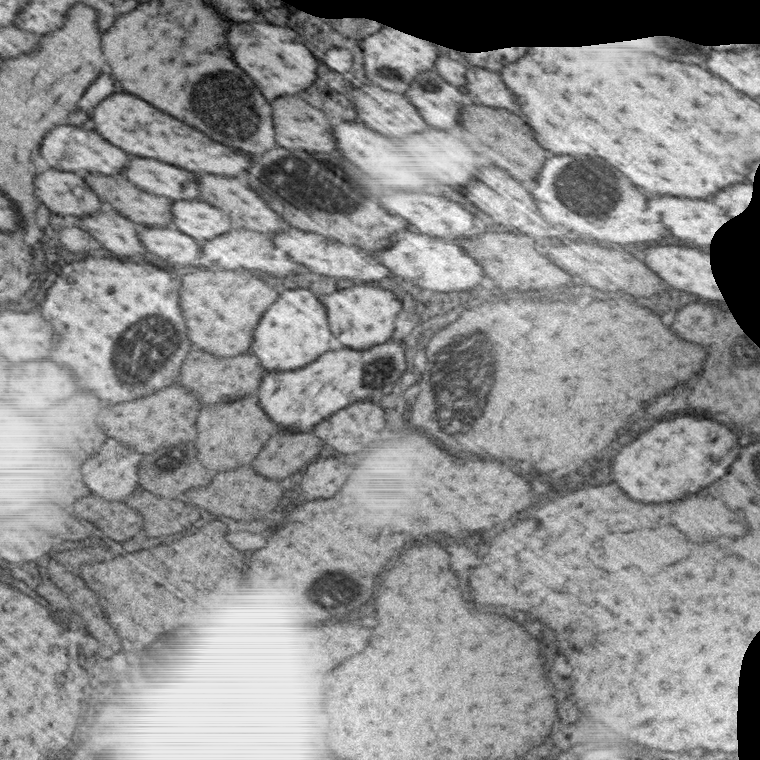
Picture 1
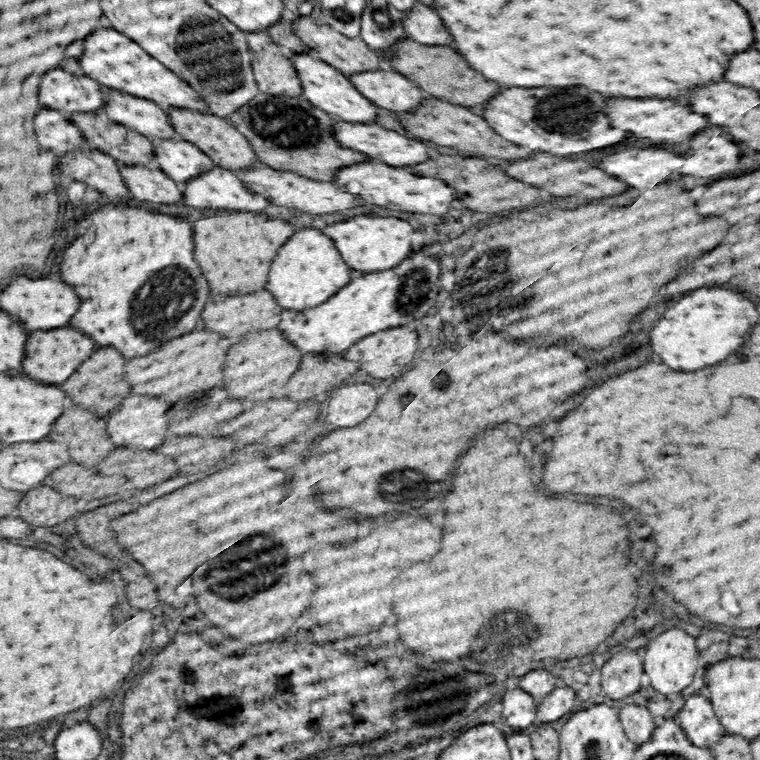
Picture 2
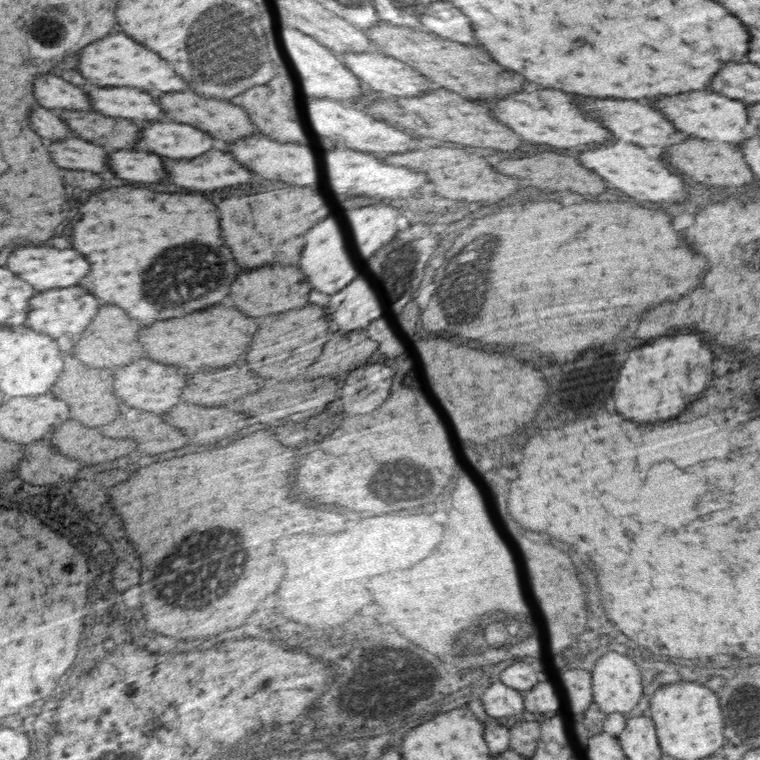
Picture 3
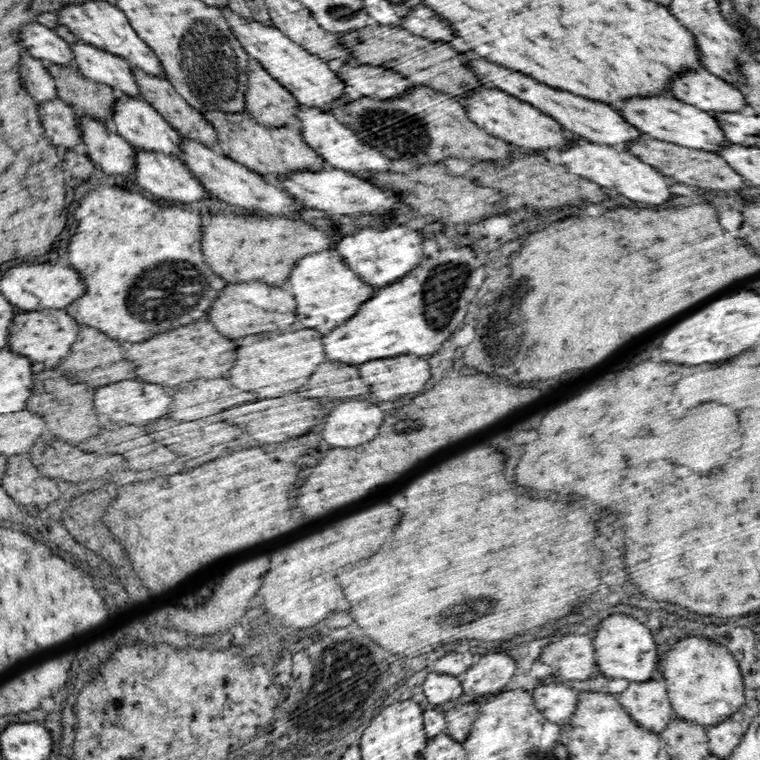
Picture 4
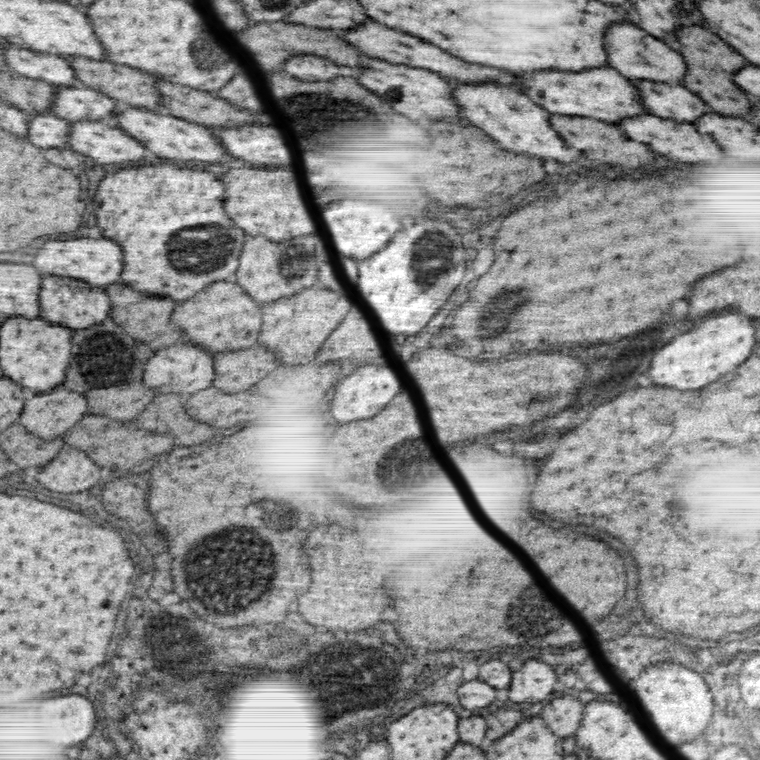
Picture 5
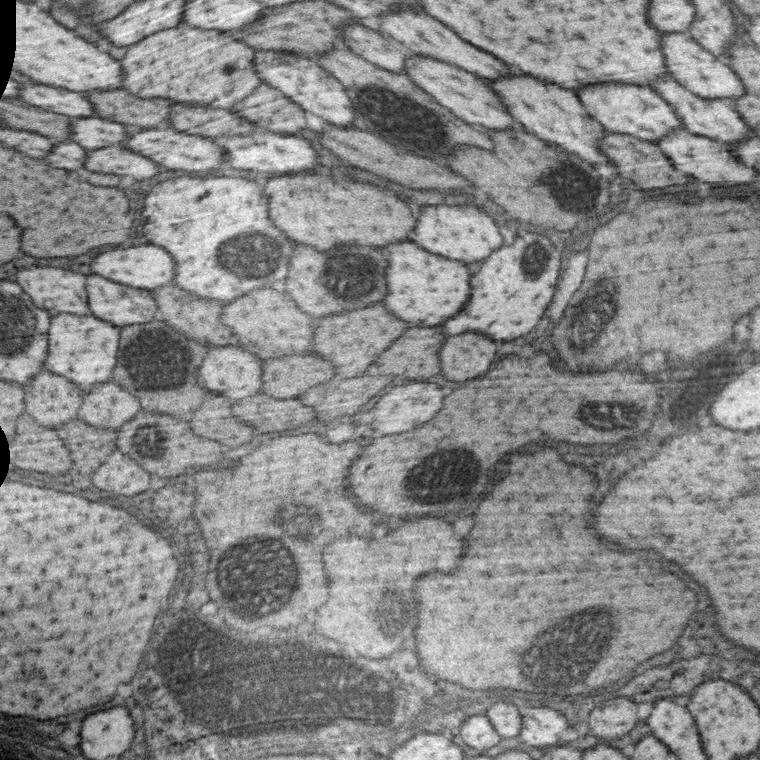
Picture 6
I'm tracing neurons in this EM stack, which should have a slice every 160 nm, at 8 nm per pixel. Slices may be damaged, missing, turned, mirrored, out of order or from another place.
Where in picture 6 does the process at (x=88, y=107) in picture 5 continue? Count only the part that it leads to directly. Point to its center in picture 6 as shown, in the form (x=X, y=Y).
(x=96, y=134)

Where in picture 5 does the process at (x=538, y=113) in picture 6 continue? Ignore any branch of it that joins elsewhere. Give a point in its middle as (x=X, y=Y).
(x=524, y=129)

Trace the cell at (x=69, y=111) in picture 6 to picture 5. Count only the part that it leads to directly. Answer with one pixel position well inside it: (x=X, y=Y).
(x=44, y=67)

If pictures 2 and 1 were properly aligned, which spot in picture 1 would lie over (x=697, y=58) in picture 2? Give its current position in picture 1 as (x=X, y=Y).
(x=696, y=150)

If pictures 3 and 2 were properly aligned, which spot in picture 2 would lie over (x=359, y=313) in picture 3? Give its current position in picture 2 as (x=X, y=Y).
(x=344, y=332)

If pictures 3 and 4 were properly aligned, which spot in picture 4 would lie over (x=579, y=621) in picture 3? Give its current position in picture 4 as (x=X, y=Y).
(x=577, y=588)

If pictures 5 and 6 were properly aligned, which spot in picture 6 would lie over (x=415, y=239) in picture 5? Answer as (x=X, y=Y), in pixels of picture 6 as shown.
(x=514, y=253)

